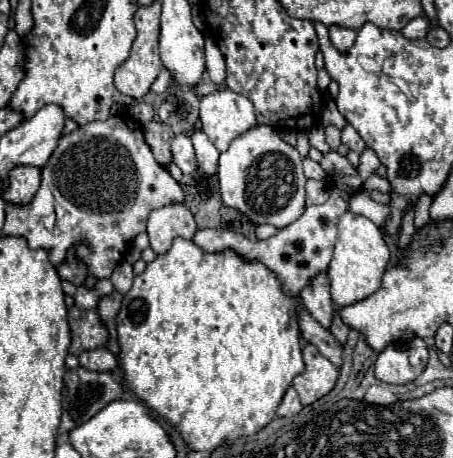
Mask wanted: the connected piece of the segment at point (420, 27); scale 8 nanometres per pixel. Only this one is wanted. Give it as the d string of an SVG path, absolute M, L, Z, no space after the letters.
M416 17L400 33L408 39L422 39L422 37L426 37L428 29L430 29L430 21L426 17Z

